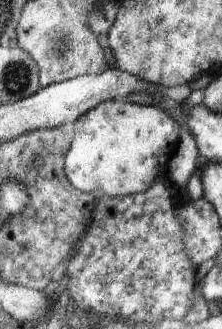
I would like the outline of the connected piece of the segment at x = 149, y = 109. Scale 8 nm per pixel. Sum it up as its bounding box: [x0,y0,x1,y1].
[65,98,180,197]

